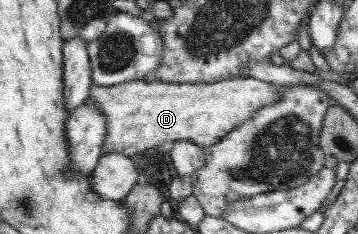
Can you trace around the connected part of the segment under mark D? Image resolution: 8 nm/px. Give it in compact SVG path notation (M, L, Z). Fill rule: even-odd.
M248 76L211 84L139 80L109 87L94 84L88 100L107 121L102 155L118 152L131 158L155 145L179 141L189 141L203 149L211 147L250 120L259 109L278 101L279 87Z

